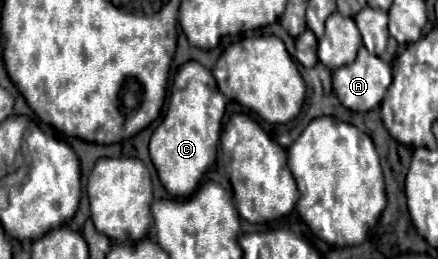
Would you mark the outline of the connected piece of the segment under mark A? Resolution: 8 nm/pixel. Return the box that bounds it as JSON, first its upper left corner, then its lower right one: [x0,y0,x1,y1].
[332,46,392,112]

